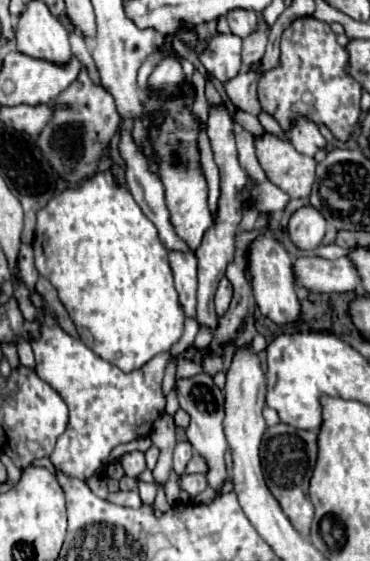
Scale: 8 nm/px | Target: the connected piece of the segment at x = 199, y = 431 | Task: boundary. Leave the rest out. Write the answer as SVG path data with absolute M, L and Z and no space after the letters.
M198 373L188 379L176 379L176 393L180 407L190 415L190 425L186 429L186 437L192 443L192 447L206 459L208 463L208 485L218 491L224 479L228 479L226 465L224 465L224 453L228 449L222 421L224 421L224 393L214 385L212 377L206 373Z

